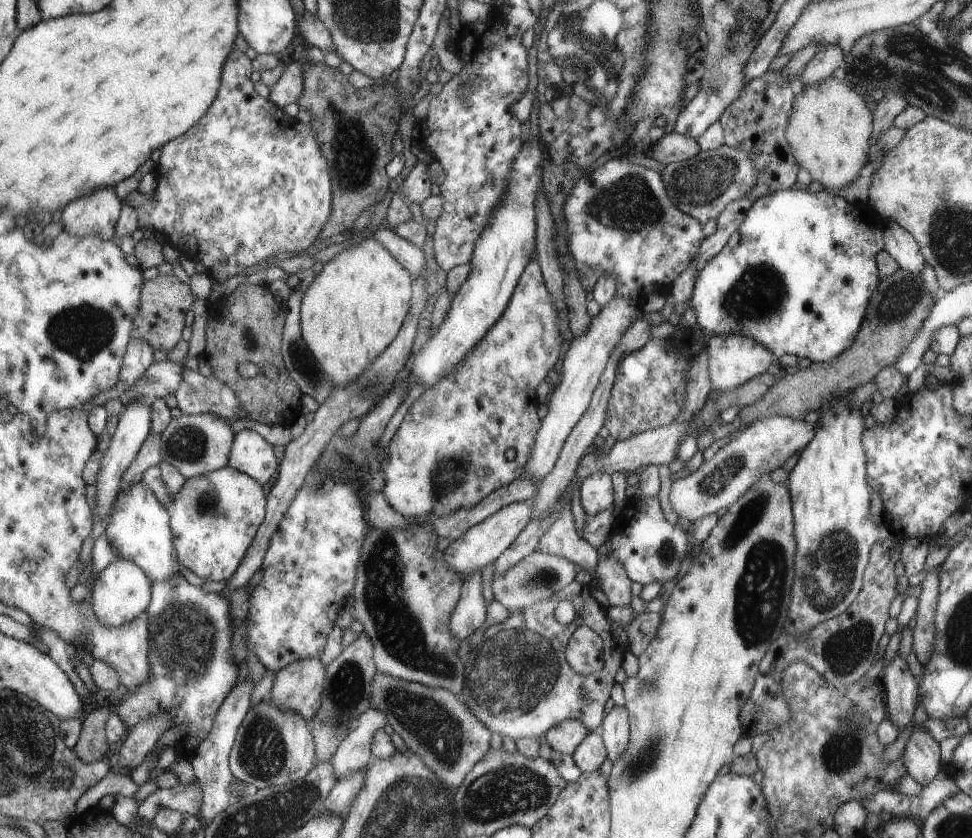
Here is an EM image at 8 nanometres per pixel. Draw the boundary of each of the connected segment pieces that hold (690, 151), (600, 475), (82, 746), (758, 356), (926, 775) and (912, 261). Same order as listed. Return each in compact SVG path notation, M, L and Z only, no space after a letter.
M669 132L661 136L657 143L648 147L646 156L667 165L668 163L681 162L681 160L687 160L687 158L693 158L699 150L697 144L695 144L695 139Z
M597 470L591 472L579 484L581 507L585 516L598 514L613 504L613 484L609 472Z
M97 708L83 719L80 739L73 748L81 762L91 764L101 761L109 750L106 725L111 716L109 708Z
M719 334L719 336L711 335L706 342L707 352L707 378L709 378L709 393L711 392L727 392L743 386L753 377L764 374L769 368L769 364L775 360L773 354L761 346L755 344L751 338L745 338L741 334Z
M913 726L902 755L903 766L921 787L931 784L939 770L944 767L940 763L940 744L937 744L923 728Z
M887 222L884 228L884 250L897 262L898 267L909 273L920 274L926 262L915 238L896 223Z

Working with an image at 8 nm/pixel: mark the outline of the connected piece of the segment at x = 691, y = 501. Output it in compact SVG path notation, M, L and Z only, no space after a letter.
M781 416L763 418L749 424L739 436L719 448L695 472L672 482L669 488L671 509L677 514L677 518L683 518L691 524L703 516L715 514L720 508L729 507L761 476L768 475L781 467L789 456L800 452L815 436L815 430L816 423L809 424Z

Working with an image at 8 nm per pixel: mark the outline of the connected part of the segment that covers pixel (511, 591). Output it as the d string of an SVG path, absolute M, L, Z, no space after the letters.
M531 552L517 564L509 566L501 576L493 578L491 582L491 590L493 599L503 605L507 611L516 610L521 606L529 606L537 600L547 600L549 596L553 596L557 590L561 590L565 584L574 581L575 564L565 560L565 558L557 558L554 555L541 554L541 552Z

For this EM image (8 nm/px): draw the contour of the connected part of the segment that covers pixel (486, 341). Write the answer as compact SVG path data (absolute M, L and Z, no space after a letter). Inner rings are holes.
M533 248L531 258L532 260L529 260L528 267L524 269L524 273L508 301L508 307L505 308L504 314L493 324L480 342L468 352L461 364L453 368L445 378L441 378L437 384L425 388L425 392L409 406L409 410L403 416L399 428L395 430L395 435L391 438L386 449L388 450L389 460L380 466L380 470L383 472L383 480L385 480L385 486L381 488L381 493L385 496L389 506L393 510L397 510L399 514L403 514L405 517L417 517L425 514L447 516L451 512L456 512L457 508L474 508L485 496L496 491L497 488L501 488L501 486L512 483L523 472L525 462L529 459L529 452L533 447L533 440L536 439L537 428L540 428L539 418L535 414L537 404L535 404L535 400L531 400L531 398L535 398L535 384L539 384L547 376L547 372L559 360L559 354L561 354L561 340L559 340L559 334L557 334L557 309L553 308L552 296L549 296L549 291L545 288L540 262L537 261L536 248ZM509 448L515 452L515 456L512 458L504 456L505 450L509 450Z

